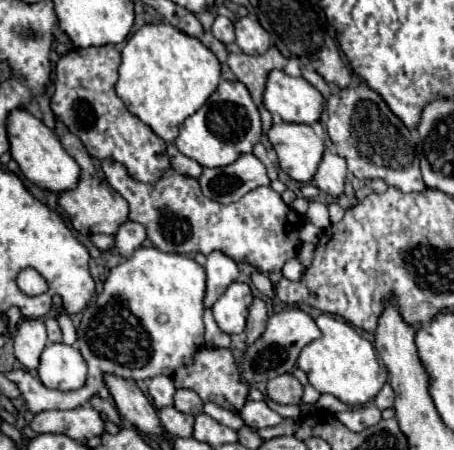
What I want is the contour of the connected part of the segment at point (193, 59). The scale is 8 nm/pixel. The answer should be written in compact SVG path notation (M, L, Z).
M150 23L138 29L122 49L116 93L132 115L140 117L158 137L162 137L168 143L176 139L180 123L206 103L206 99L216 91L218 83L220 83L220 61L200 39L176 31L176 27L172 27L170 23L158 23L158 25Z

